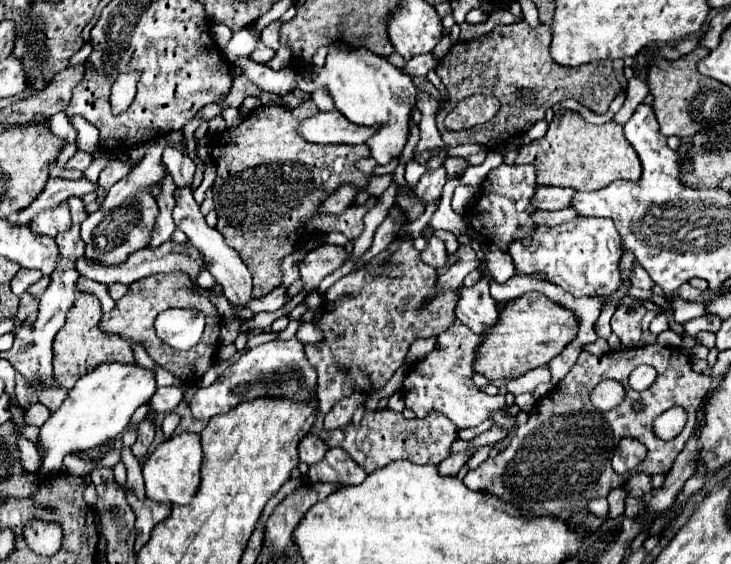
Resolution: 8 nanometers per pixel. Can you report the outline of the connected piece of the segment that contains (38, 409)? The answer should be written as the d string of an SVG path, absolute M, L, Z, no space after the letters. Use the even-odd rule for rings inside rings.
M34 404L24 412L24 424L22 426L42 426L48 420L48 410L42 404Z

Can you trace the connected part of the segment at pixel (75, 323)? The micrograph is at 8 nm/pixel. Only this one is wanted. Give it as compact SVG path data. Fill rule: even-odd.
M82 292L80 298L74 302L72 310L66 314L66 324L54 338L52 352L54 352L54 380L62 388L72 388L78 378L92 372L100 362L134 362L134 354L128 342L120 336L108 336L98 328L102 310L98 298L92 294Z

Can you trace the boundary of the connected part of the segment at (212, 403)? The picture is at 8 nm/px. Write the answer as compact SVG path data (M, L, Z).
M298 338L274 340L248 350L238 362L228 366L214 384L210 384L208 388L198 388L194 398L190 400L190 410L194 418L210 420L216 414L232 410L240 402L254 398L288 398L292 402L308 404L316 398L316 388L318 374L304 354L304 344Z

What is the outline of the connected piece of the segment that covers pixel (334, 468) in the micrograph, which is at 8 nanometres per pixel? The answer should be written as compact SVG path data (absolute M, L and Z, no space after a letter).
M330 448L324 460L316 462L308 470L310 482L342 482L342 484L360 484L366 478L366 472L348 458L346 450Z

